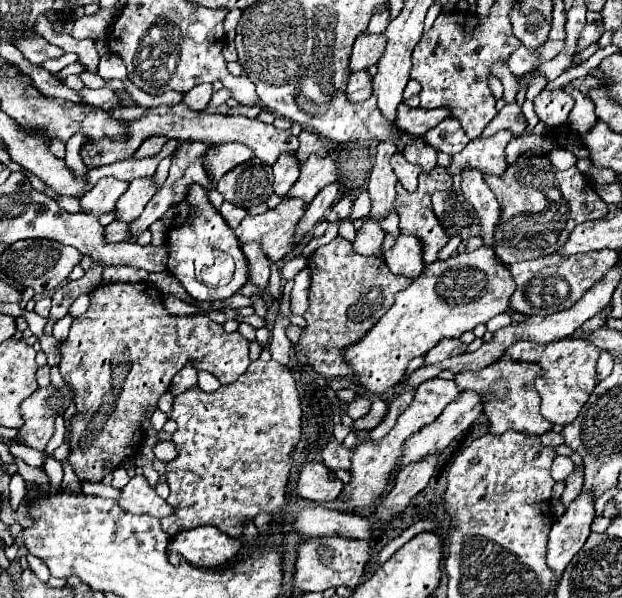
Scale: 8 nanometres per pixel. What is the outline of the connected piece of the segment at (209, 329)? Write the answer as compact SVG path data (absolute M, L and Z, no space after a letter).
M125 282L125 284L107 284L107 286L99 286L97 290L93 290L91 292L91 306L89 306L89 310L83 316L79 316L79 318L73 320L69 336L67 336L65 342L61 342L59 352L61 352L59 370L61 370L63 380L73 388L73 392L75 392L75 406L77 406L77 412L71 418L71 424L69 424L69 448L71 448L69 464L71 464L71 468L77 474L79 480L89 480L89 482L101 482L103 480L103 460L111 460L113 464L119 464L123 458L131 458L131 456L137 454L137 450L141 448L141 442L143 442L141 418L145 416L147 410L153 412L157 408L159 396L169 388L171 378L187 364L187 360L193 360L193 364L195 364L197 370L207 370L207 372L215 374L221 384L235 382L247 370L247 366L251 364L251 360L249 360L249 340L245 340L239 332L227 334L221 324L211 322L207 316L183 316L183 318L179 318L179 316L169 314L167 308L163 306L161 292L155 286L145 284L145 282L137 282L137 284L131 284L131 282Z

